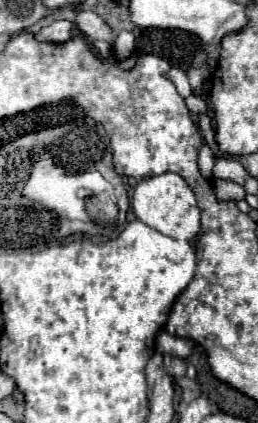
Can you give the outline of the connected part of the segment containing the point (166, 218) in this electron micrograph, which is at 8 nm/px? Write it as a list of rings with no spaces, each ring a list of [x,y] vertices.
[[[166,172],[166,174],[142,180],[134,190],[132,208],[134,208],[134,214],[138,216],[138,220],[142,220],[150,228],[154,228],[166,236],[192,240],[200,232],[200,208],[196,204],[196,196],[194,196],[192,188],[186,184],[186,180],[178,174]]]

